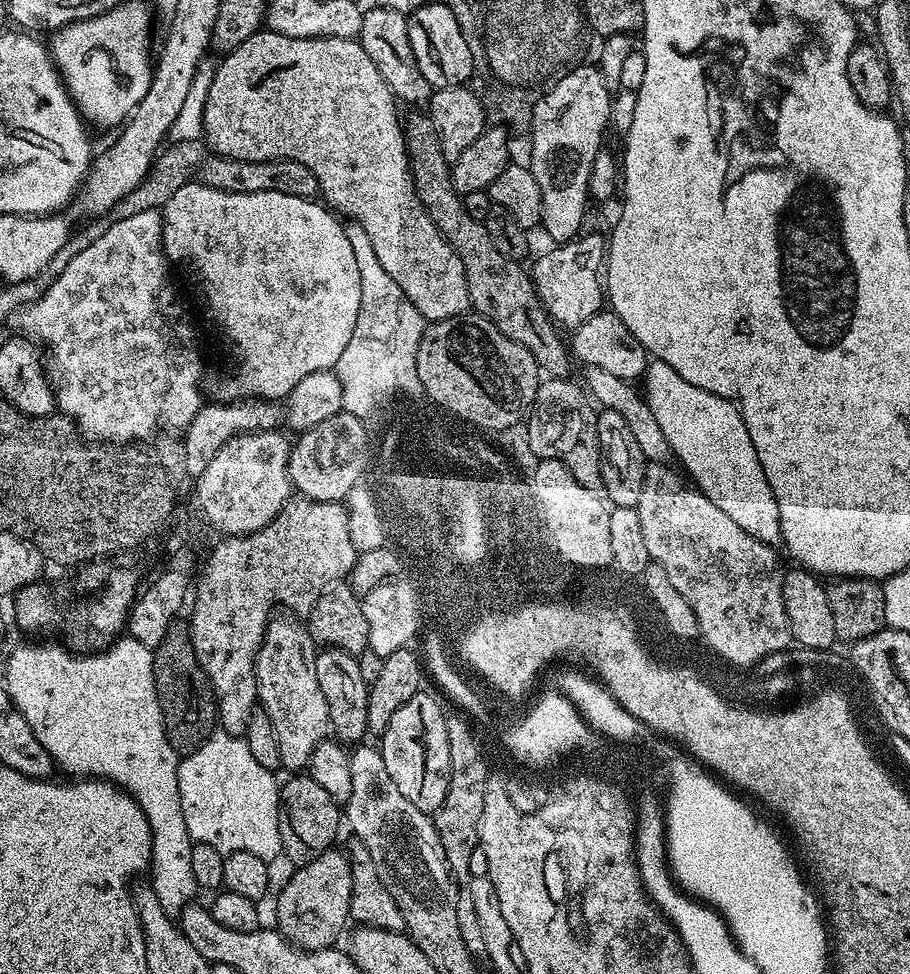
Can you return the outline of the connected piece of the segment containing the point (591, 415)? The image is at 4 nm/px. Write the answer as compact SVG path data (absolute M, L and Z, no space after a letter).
M548 378L541 383L536 402L526 416L526 426L530 430L530 450L533 457L540 460L562 461L582 486L600 490L604 483L596 429L598 412L589 393L581 385L580 388L572 378Z

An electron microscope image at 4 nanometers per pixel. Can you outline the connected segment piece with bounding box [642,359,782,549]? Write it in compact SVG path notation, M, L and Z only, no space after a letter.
M653 359L649 363L642 377L643 384L642 395L650 406L650 414L654 414L662 434L666 434L671 455L680 459L679 467L687 473L691 483L704 492L718 510L723 510L742 526L750 538L758 538L758 542L779 549L782 541L778 502L774 502L770 482L766 482L762 462L758 462L754 442L750 442L750 430L746 430L740 409L733 401L710 394L710 390L690 386L678 370L661 360Z

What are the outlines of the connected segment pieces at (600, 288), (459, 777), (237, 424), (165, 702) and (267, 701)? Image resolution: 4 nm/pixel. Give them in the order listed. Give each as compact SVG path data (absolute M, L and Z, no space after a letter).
M581 234L574 240L557 243L552 246L545 256L540 256L536 260L536 265L531 265L530 275L532 285L536 288L536 296L540 299L549 316L561 329L574 330L586 318L590 318L594 313L601 311L606 304L606 284L602 277L606 272L606 240L605 237L587 236Z
M457 714L449 715L446 719L446 742L450 742L452 773L446 798L434 813L434 823L442 842L442 850L446 850L446 862L452 871L452 879L456 887L461 889L458 894L458 931L462 934L462 942L466 942L466 950L473 958L484 958L486 941L482 938L482 929L478 927L478 914L474 914L474 897L466 889L474 879L470 874L470 854L474 854L480 843L480 819L490 772L473 725L461 720Z
M235 400L233 402L208 402L194 414L192 421L183 431L182 439L186 450L186 470L189 477L199 478L202 470L210 466L214 454L230 442L230 438L243 432L274 432L281 427L282 408L274 400Z
M173 622L166 638L154 649L154 686L164 719L164 733L178 754L187 754L207 740L217 719L216 698L207 674L194 654L192 633L187 623Z
M283 615L269 620L264 641L256 655L256 699L270 716L281 751L281 765L285 769L292 768L288 770L304 770L313 750L329 735L328 707L326 698L322 698L322 686L318 686L318 645L307 627L296 621L299 619Z

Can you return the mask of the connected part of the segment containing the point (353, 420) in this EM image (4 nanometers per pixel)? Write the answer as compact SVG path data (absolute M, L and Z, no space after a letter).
M342 410L334 414L334 418L326 418L326 422L318 422L318 426L299 433L288 453L288 473L293 489L306 500L343 501L350 494L350 490L365 479L364 471L373 463L374 444L372 440L368 441L368 427L365 421Z

